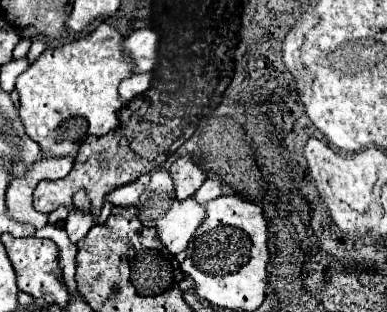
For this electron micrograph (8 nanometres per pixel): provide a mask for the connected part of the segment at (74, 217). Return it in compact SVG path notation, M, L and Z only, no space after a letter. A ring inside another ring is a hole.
M78 191L78 193L74 195L74 203L76 203L76 207L78 207L78 211L70 211L64 229L66 229L68 237L70 237L70 241L72 241L72 243L78 243L78 241L90 231L90 227L92 227L94 223L98 223L98 221L94 221L94 219L88 215L88 199L86 199L84 191Z

